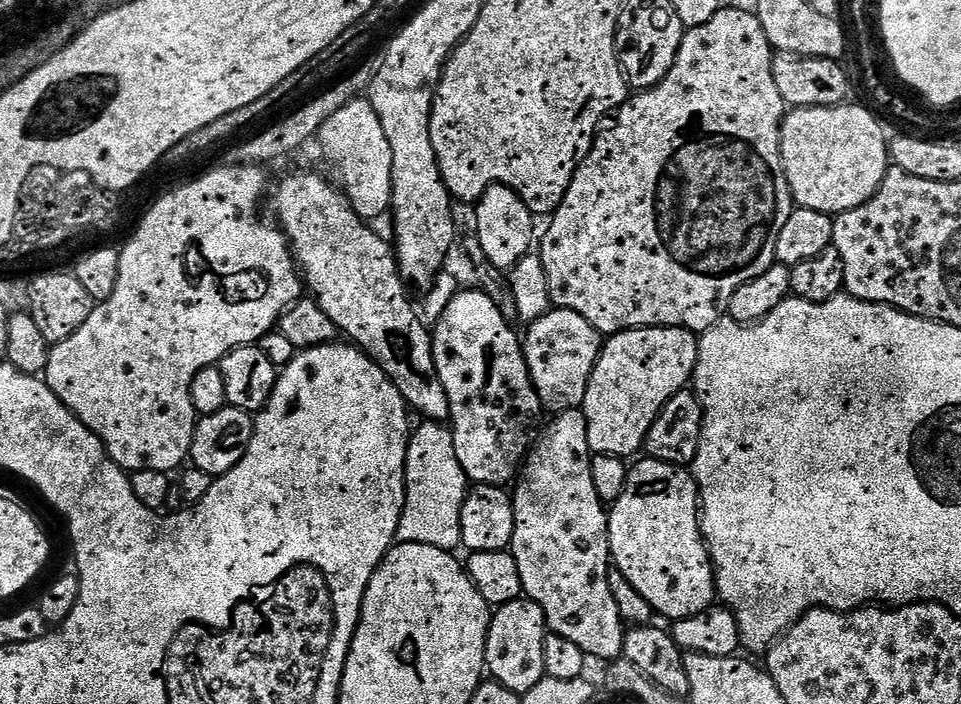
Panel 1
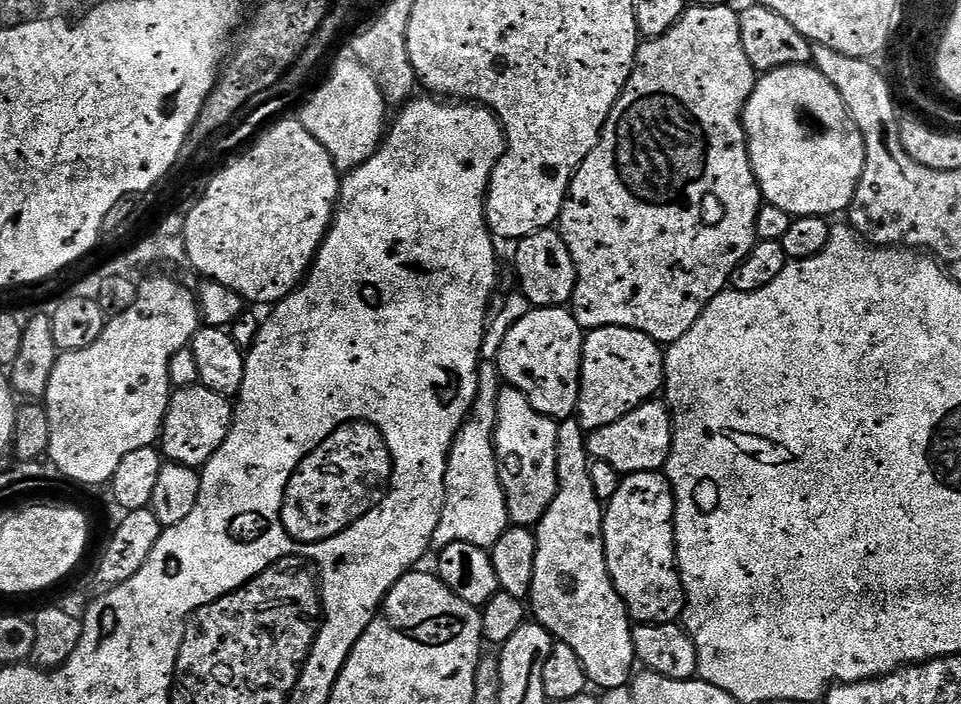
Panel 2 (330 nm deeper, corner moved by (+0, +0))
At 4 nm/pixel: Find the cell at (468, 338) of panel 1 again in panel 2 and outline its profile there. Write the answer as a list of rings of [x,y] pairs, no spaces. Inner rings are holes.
[[[501,387],[496,419],[496,459],[508,507],[508,518],[516,526],[535,526],[554,502],[558,486],[558,432],[560,424],[538,414],[519,390]]]

